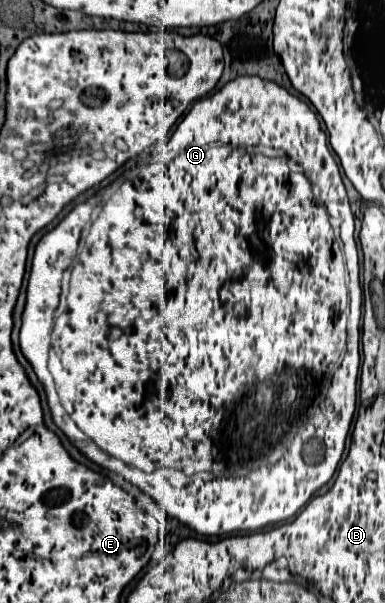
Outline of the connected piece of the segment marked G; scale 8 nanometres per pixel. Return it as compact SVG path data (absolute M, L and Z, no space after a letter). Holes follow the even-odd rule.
M237 76L215 94L197 100L191 106L189 114L185 114L185 118L177 126L175 134L171 136L164 156L148 157L147 166L147 160L144 158L139 155L135 168L125 171L110 185L99 189L87 202L77 204L37 244L27 286L27 304L23 312L21 350L45 386L47 402L53 412L53 422L89 460L107 470L123 474L139 490L151 494L173 518L191 526L203 536L257 532L277 522L293 518L313 498L313 494L331 480L343 456L345 438L353 420L353 412L356 411L357 382L361 368L359 347L363 302L359 278L359 252L353 236L353 213L350 203L347 202L347 192L339 174L339 166L327 146L327 136L321 130L317 114L279 84L263 80L259 76ZM255 146L281 150L283 156L267 158L263 154L253 152L251 148ZM289 158L301 166L299 172L293 172L289 168ZM339 214L343 214L343 220L339 222L339 228L343 232L339 234L343 252L339 248L339 242L335 240L335 230L331 224L331 216ZM62 294L67 295L69 310L67 304L59 302Z

